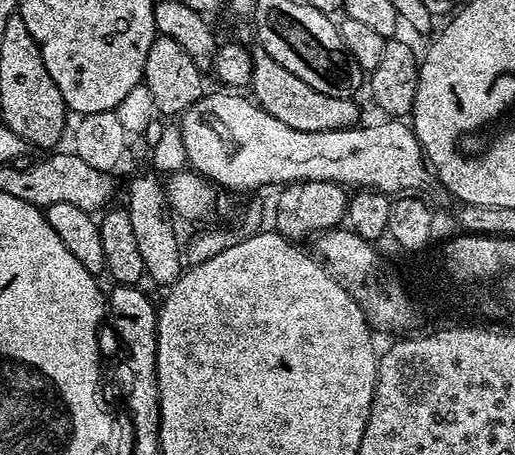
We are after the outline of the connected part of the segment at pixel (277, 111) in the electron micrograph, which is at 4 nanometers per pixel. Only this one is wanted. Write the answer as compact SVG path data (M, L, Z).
M258 46L252 52L253 68L249 75L249 87L254 87L253 99L272 118L284 122L284 126L292 126L292 130L301 132L327 132L341 128L353 128L359 123L358 100L351 98L332 98L332 94L320 94L308 86L308 82L300 82L296 74L284 70L280 62L266 55Z

